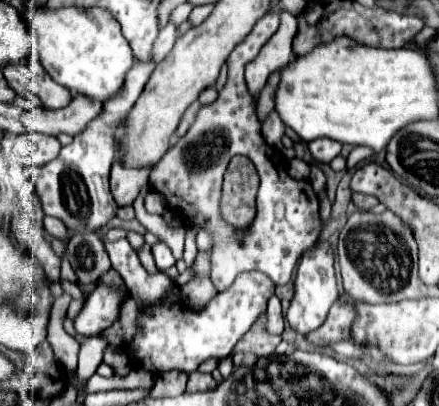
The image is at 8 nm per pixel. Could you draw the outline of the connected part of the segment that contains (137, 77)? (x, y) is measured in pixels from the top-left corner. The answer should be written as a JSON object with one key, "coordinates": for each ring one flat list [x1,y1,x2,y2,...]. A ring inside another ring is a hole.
{"coordinates":[[135,61,131,73,127,73,127,89,123,89,123,97,107,101,103,113,87,127,87,131,75,135,71,145,61,147,61,153,53,161,41,167,25,169,25,177,35,185,45,215,53,215,61,219,69,229,77,229,81,233,95,231,97,227,105,225,111,217,115,217,117,203,111,197,109,189,109,169,111,161,115,159,115,125,131,111,153,69,155,65,139,65,139,61]]}

